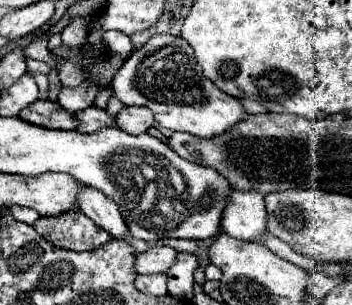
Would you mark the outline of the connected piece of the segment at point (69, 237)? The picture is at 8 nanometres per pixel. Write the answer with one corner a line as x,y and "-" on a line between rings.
69,210
49,218
45,216
33,226
47,242
65,250
93,250
111,240
111,236
103,228
95,226
85,214
81,214
81,210

